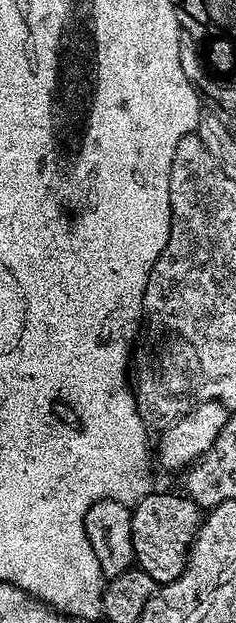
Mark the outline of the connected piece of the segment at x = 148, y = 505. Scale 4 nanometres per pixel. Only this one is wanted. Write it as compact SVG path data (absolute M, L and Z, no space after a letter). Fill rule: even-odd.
M151 492L133 506L130 522L134 528L135 538L150 548L154 561L141 563L140 569L151 577L159 586L174 581L186 570L186 562L190 556L191 545L198 535L200 526L200 508L197 502L186 495L177 497L174 493Z

